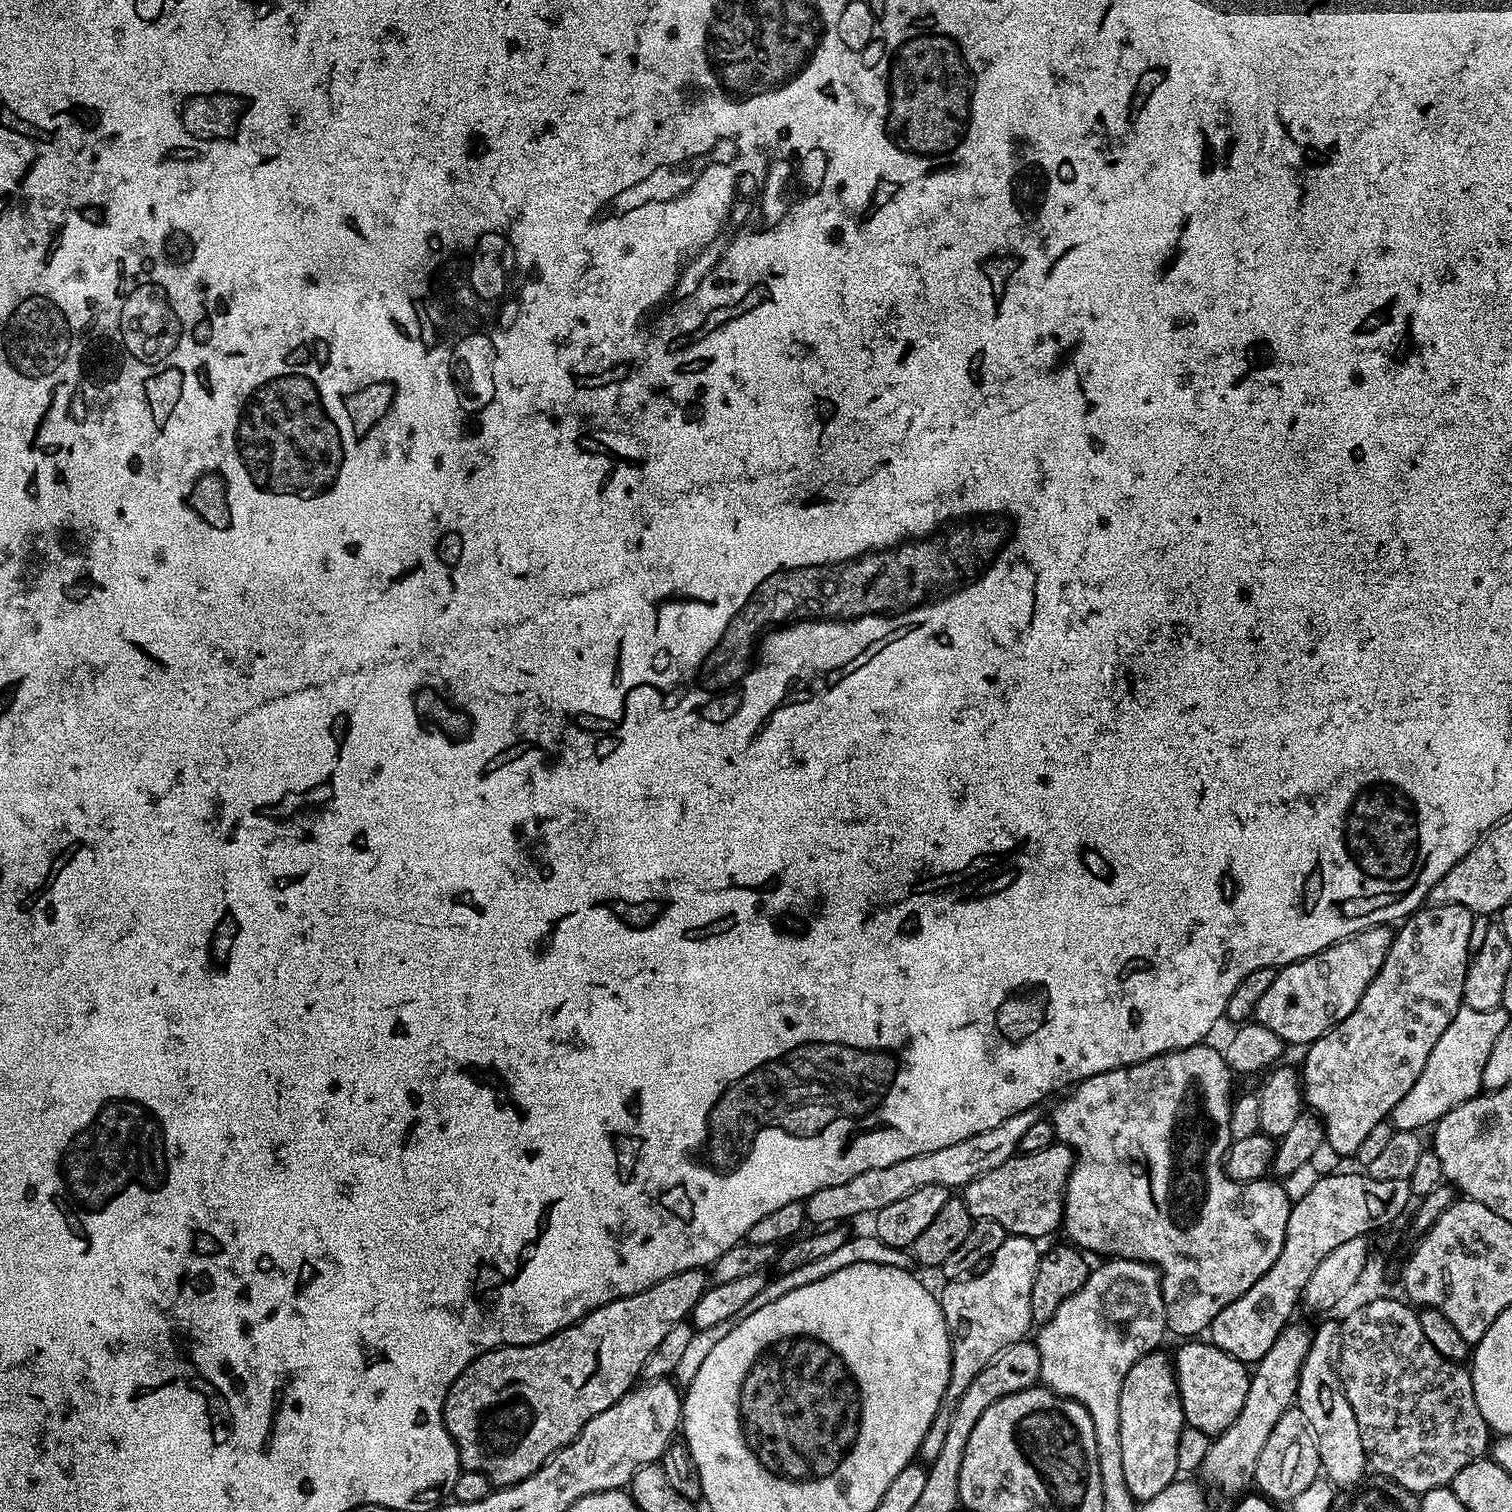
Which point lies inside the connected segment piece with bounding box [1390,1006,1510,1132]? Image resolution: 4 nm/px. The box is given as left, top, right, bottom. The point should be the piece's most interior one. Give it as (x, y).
(1453, 1072)

